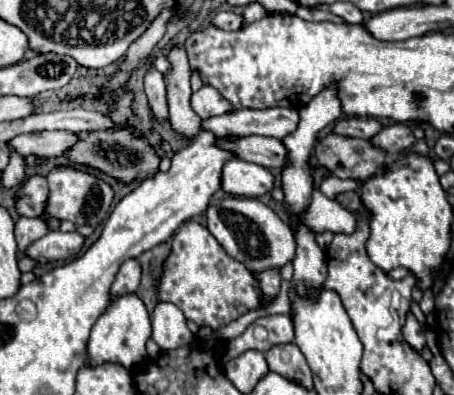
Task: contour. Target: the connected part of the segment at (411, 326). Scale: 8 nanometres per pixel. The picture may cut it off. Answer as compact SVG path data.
M412 312L408 314L408 320L406 320L404 328L402 328L402 334L404 334L404 340L406 340L416 352L422 352L422 350L424 350L426 338L424 338L424 334L422 334L422 328L420 328L418 320L412 316Z

